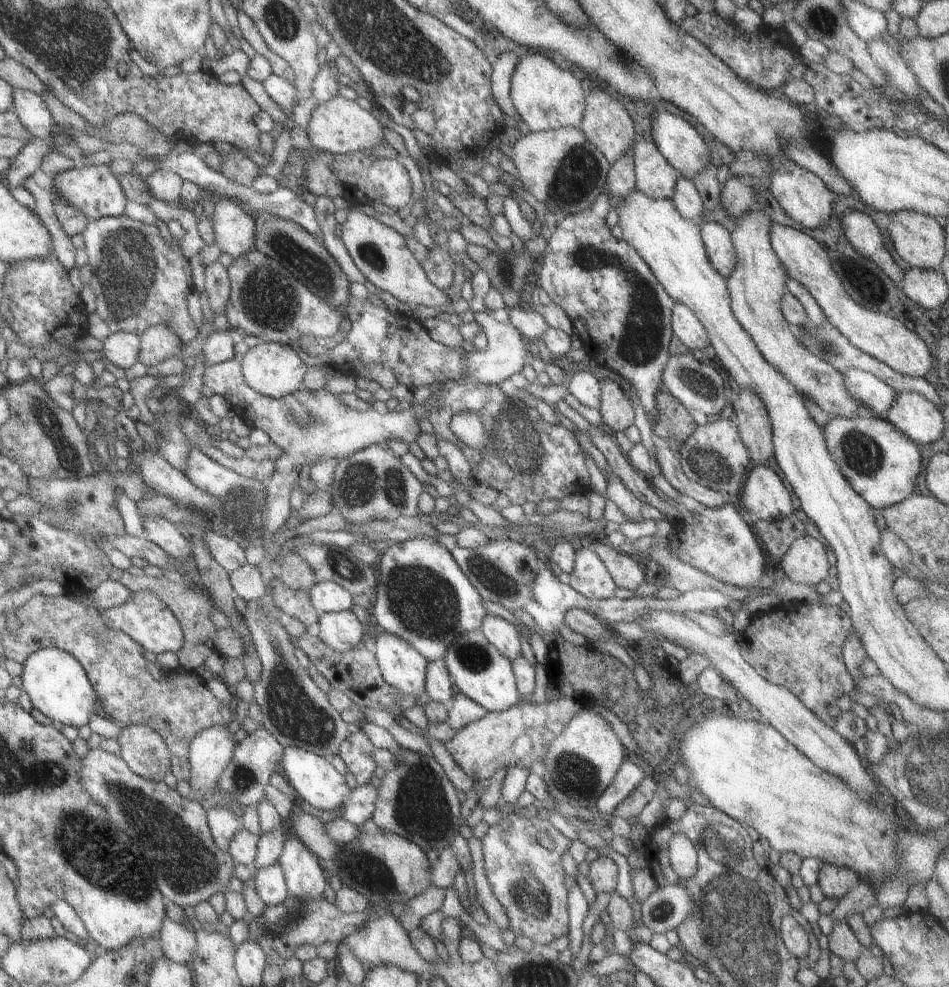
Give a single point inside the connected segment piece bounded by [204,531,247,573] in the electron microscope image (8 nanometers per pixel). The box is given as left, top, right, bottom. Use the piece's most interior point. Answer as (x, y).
(229, 554)

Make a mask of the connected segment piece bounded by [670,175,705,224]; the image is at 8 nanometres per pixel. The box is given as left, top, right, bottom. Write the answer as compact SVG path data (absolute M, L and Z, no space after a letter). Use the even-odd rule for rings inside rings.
M679 175L670 199L682 218L688 218L696 224L702 220L705 208L693 180L688 180L688 178Z

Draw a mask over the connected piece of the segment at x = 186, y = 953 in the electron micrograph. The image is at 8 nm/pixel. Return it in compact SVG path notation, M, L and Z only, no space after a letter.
M166 916L158 937L163 956L168 960L180 964L186 964L192 960L196 950L196 931L187 919L177 922Z

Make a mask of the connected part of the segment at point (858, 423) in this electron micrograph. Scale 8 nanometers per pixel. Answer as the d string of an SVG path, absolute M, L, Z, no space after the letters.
M831 417L821 429L830 456L842 476L874 511L894 506L914 492L922 466L918 442L910 440L890 421L878 417Z

